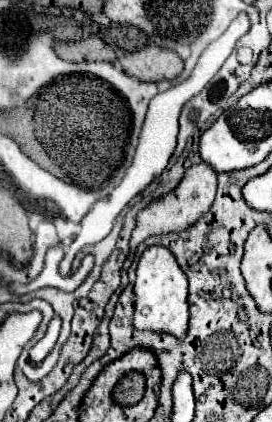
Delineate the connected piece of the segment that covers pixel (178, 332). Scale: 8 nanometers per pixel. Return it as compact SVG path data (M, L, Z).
M153 245L145 249L137 267L137 281L135 281L135 317L133 325L137 329L151 329L151 331L165 331L175 337L183 337L187 333L189 323L189 305L187 305L187 275L179 267L175 255L163 247Z

